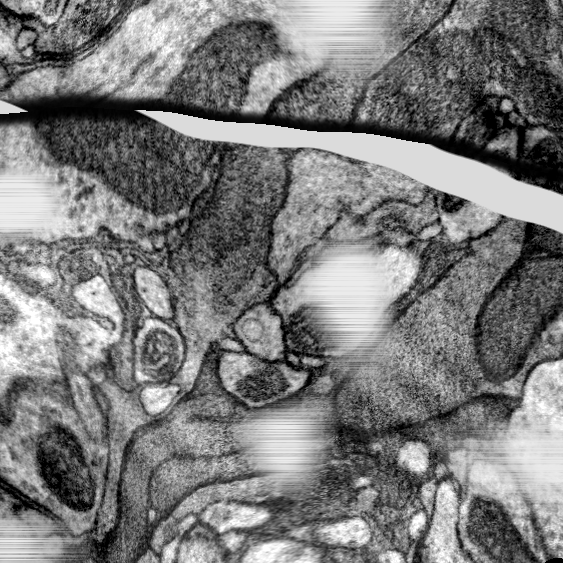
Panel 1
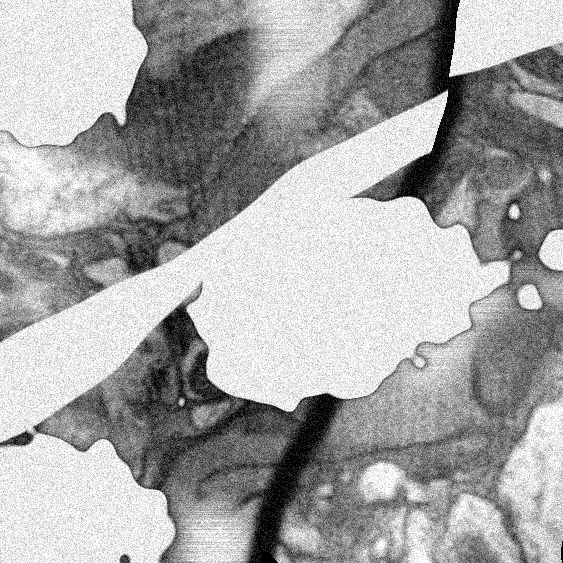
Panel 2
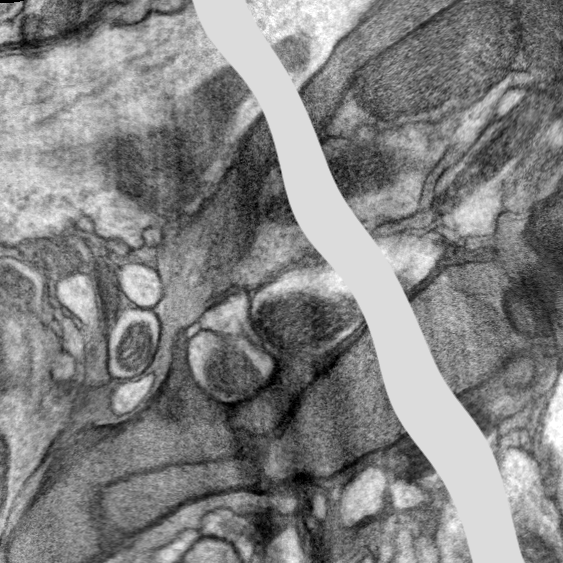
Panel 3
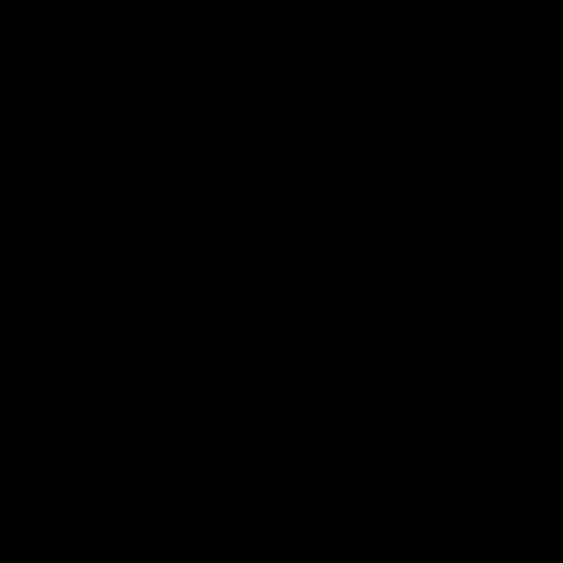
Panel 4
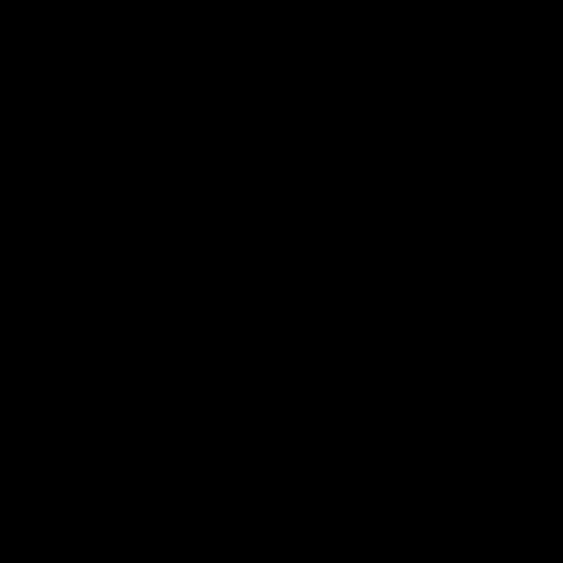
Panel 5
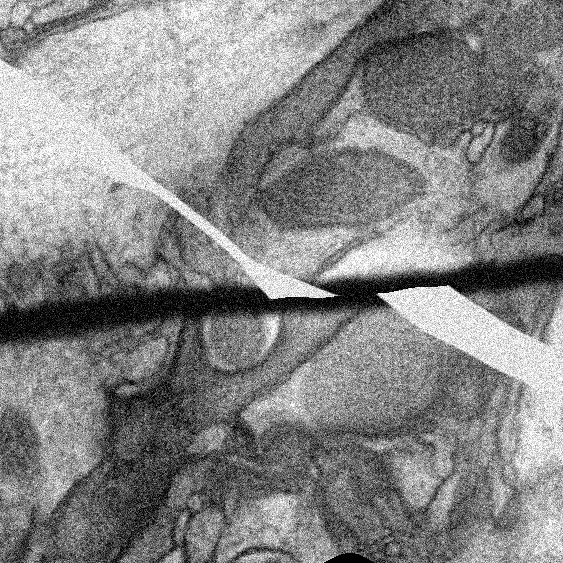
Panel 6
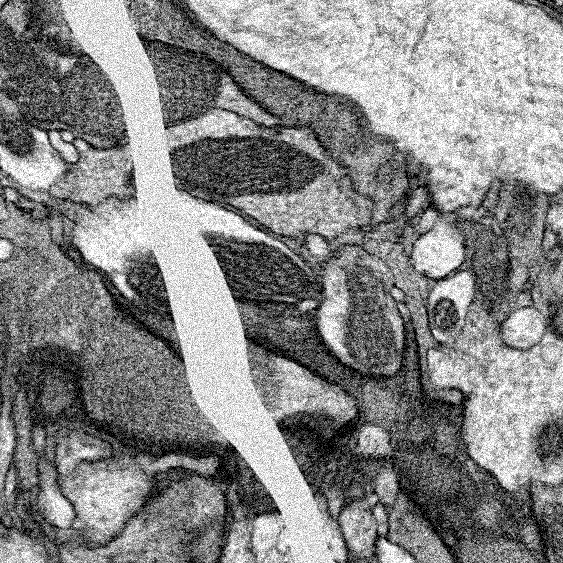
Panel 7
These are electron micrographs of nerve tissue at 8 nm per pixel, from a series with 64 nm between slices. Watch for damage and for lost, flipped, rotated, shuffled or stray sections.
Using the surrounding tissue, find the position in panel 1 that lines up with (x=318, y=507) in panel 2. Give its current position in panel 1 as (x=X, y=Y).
(x=362, y=497)

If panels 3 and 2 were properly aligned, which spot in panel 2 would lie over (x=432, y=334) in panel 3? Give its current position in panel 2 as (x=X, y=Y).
(x=398, y=386)

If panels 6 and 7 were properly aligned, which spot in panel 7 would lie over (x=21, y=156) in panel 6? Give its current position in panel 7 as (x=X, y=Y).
(x=552, y=94)

